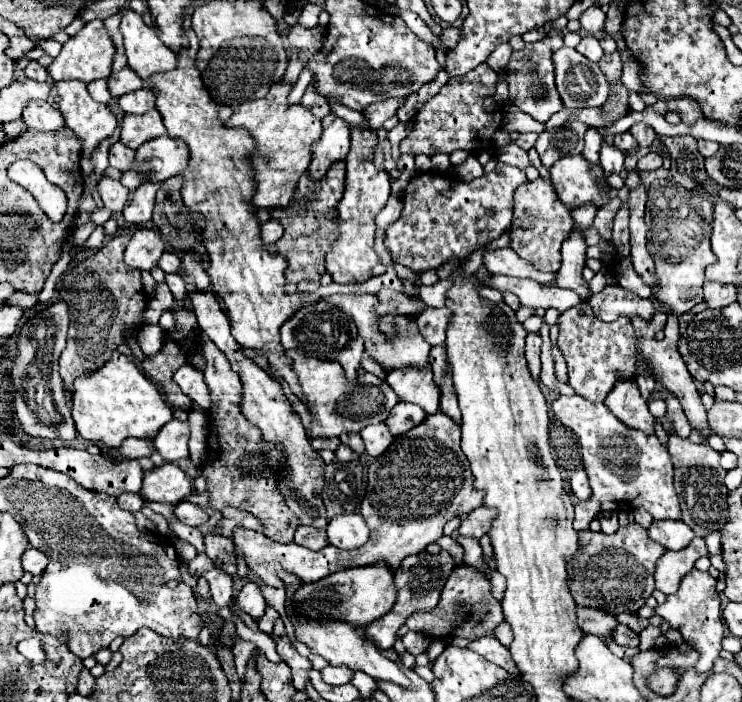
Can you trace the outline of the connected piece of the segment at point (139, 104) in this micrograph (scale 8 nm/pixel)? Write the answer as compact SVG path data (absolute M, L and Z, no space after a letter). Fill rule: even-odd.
M148 88L128 92L118 98L118 104L126 114L144 114L154 108L154 102L156 102L156 96L152 92L148 92Z

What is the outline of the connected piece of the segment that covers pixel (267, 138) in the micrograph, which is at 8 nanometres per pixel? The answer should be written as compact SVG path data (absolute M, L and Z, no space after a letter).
M278 82L270 88L268 96L236 106L234 114L224 122L226 128L248 130L256 142L256 150L254 154L250 154L250 168L256 180L252 204L256 208L274 208L290 204L296 182L312 160L312 140L318 140L322 134L322 124L318 118L314 118L300 104L288 106L286 96L290 90L292 86L284 86L282 82Z

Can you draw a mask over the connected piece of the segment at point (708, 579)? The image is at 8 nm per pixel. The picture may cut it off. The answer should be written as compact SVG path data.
M692 570L688 576L684 576L680 590L674 596L668 596L664 604L658 604L654 608L658 616L662 616L670 628L680 630L684 642L692 644L692 648L700 654L696 662L696 672L708 672L712 670L714 662L720 658L722 652L722 638L724 638L724 620L722 620L722 610L720 610L720 596L716 594L716 578L710 576L710 572L700 572Z

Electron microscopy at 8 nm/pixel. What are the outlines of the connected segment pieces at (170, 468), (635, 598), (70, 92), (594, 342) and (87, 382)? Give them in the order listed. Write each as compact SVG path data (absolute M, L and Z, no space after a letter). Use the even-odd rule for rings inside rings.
M164 464L160 468L154 468L154 472L144 474L142 496L146 500L176 506L192 492L194 492L192 480L176 464Z
M636 524L618 528L614 534L592 530L580 532L578 554L568 560L568 588L580 606L600 606L610 614L638 610L654 590L656 562L664 552L666 550L652 542L650 536Z
M68 80L68 82L54 82L54 88L48 96L48 102L62 112L66 126L76 132L78 140L82 142L82 158L90 158L90 154L106 140L112 136L116 128L116 118L114 114L100 102L94 102L86 90L84 82L78 80Z
M588 302L578 304L578 306L562 312L558 318L558 324L560 324L558 348L560 348L566 364L568 364L568 384L574 388L576 394L580 394L592 402L602 402L608 396L608 392L614 388L616 382L632 380L638 376L640 368L646 368L652 372L652 376L666 390L670 390L674 396L678 396L690 426L704 436L704 442L708 440L710 424L706 418L706 408L700 400L694 378L690 376L690 372L688 372L688 368L686 368L678 348L676 348L678 318L674 314L668 314L664 340L638 338L630 318L620 318L612 324L606 324L594 316Z
M112 352L112 358L102 364L96 372L86 372L76 376L74 390L72 390L72 418L76 424L76 430L86 440L102 440L106 446L118 448L124 438L136 436L136 438L154 438L158 430L172 420L172 410L162 400L162 394L158 392L156 384L148 380L132 360L128 360L120 352Z

